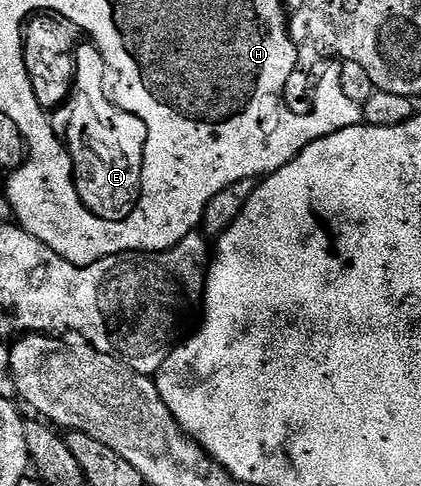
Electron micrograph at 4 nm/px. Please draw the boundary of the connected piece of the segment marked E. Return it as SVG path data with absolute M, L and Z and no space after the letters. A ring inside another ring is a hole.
M87 38L78 43L75 52L75 85L71 87L71 97L54 111L53 121L55 131L62 137L64 146L67 147L71 162L75 166L75 187L79 193L79 199L101 220L121 222L132 210L137 208L139 200L143 198L143 164L145 158L141 154L141 144L145 138L145 132L149 132L149 124L139 120L139 114L129 114L129 109L121 102L115 100L113 90L113 67L99 41Z

